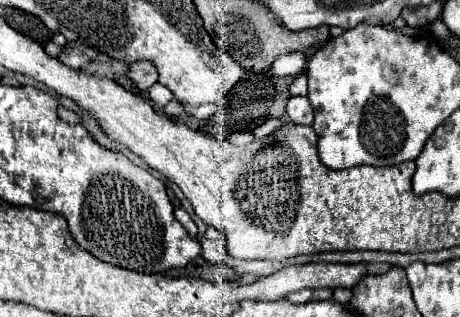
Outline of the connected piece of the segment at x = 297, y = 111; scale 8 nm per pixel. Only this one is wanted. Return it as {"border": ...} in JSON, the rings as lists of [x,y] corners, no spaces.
{"border":[[[291,97],[287,101],[287,115],[297,125],[311,125],[313,123],[313,109],[307,97]]]}

